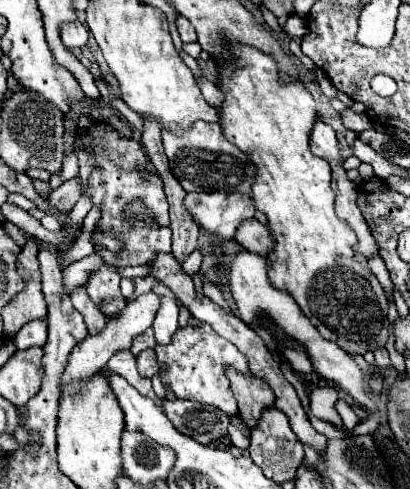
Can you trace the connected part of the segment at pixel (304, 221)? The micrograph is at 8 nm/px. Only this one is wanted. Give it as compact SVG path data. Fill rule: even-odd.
M236 46L236 62L220 66L218 88L224 92L226 100L220 108L220 124L224 136L250 154L252 162L258 166L256 184L252 186L252 196L256 210L264 212L268 226L276 238L276 250L268 256L272 262L270 282L278 290L288 292L300 310L310 318L318 332L336 342L348 354L376 352L388 342L388 300L378 282L370 272L366 256L356 252L356 232L336 216L334 200L336 192L330 186L330 166L326 160L314 156L308 146L308 134L316 122L316 102L312 94L302 84L284 86L278 82L276 62L252 46ZM342 318L350 318L350 326L342 326Z

